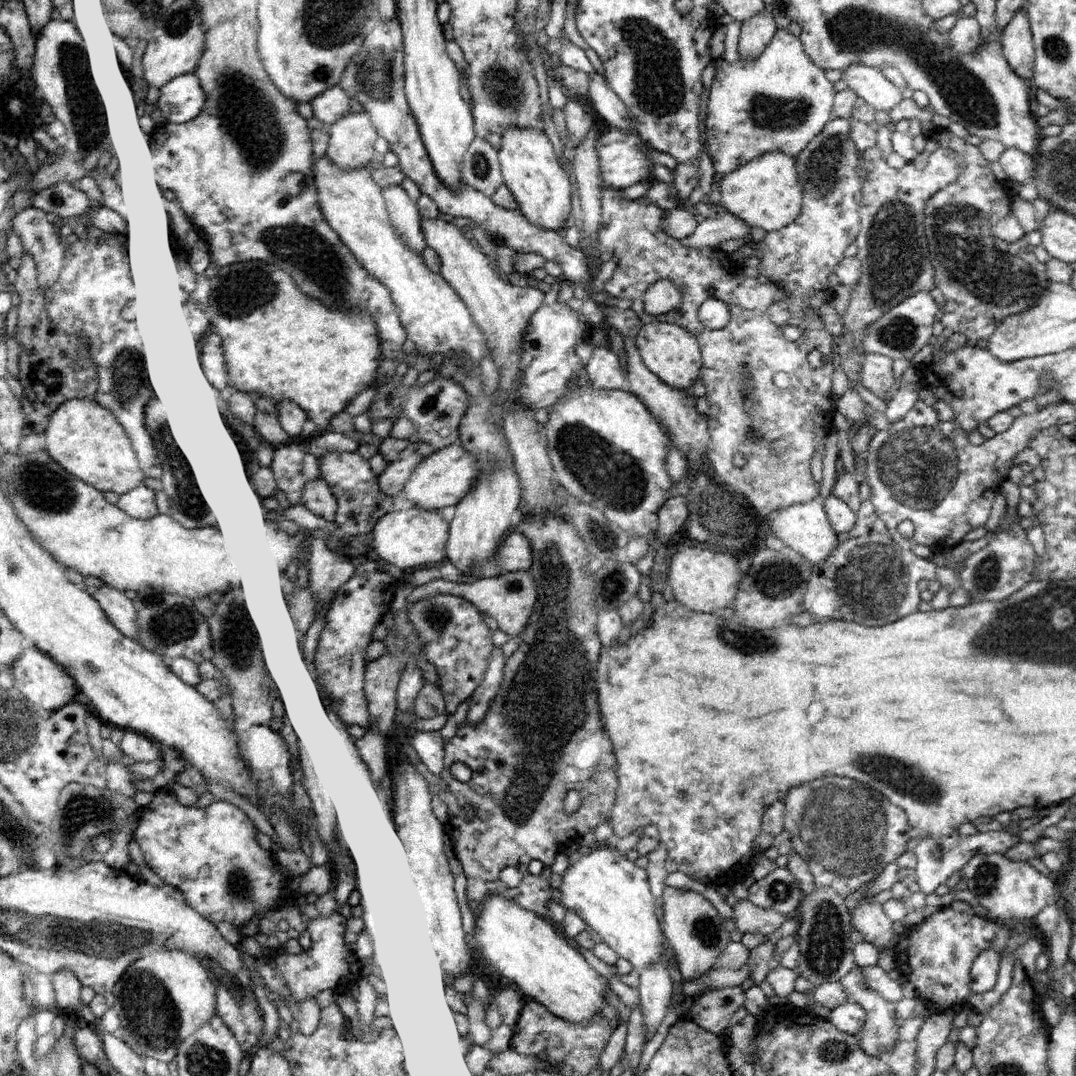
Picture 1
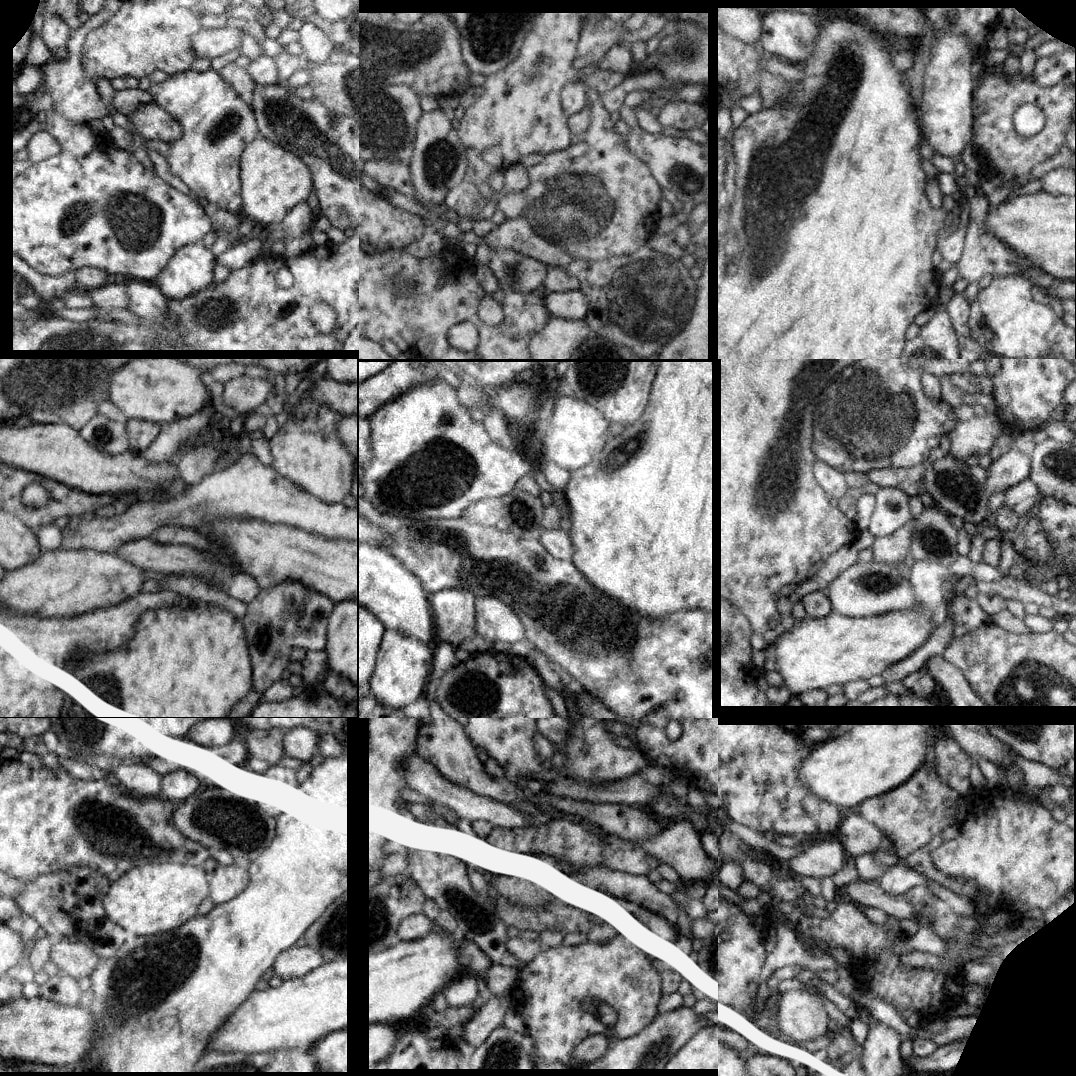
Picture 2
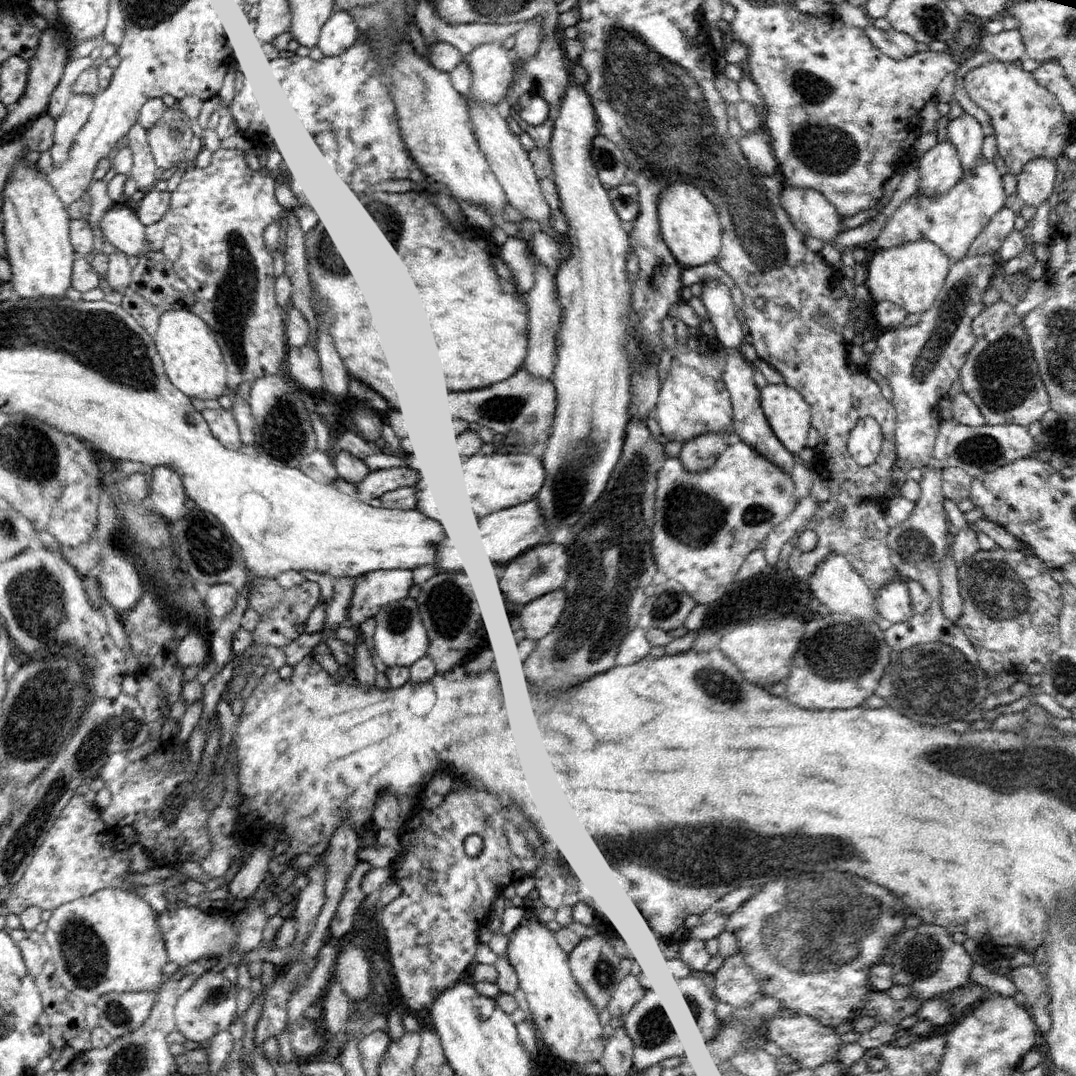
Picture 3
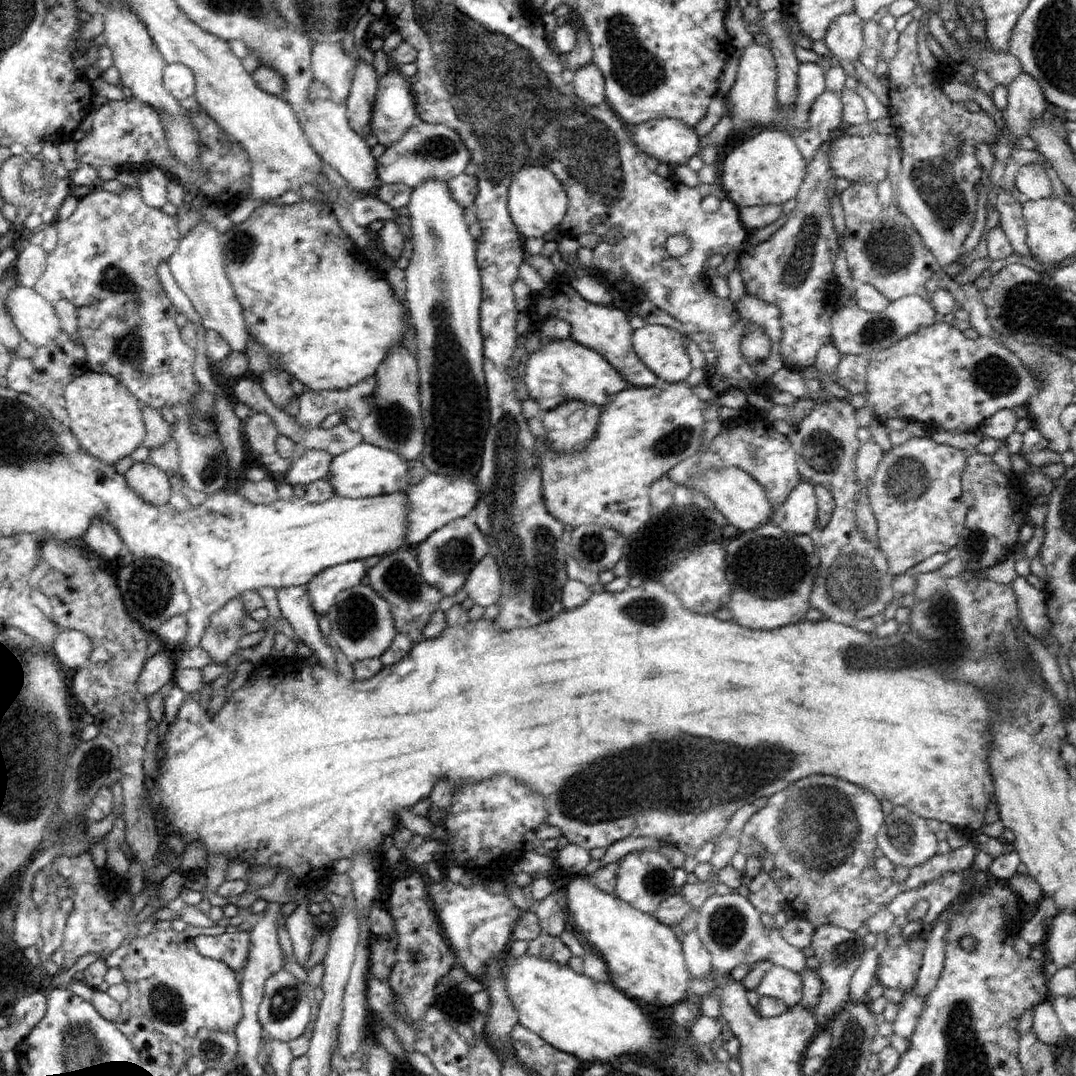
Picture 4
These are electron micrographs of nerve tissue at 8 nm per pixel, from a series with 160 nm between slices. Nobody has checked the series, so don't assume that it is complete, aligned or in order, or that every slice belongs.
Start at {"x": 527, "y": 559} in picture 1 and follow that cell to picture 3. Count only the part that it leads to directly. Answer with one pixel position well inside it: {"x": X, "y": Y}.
{"x": 535, "y": 574}

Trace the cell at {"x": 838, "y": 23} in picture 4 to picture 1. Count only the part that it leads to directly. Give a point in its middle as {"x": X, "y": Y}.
{"x": 870, "y": 86}

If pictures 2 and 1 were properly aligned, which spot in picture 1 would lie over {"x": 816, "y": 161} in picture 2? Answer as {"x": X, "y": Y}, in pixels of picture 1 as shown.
{"x": 1064, "y": 659}

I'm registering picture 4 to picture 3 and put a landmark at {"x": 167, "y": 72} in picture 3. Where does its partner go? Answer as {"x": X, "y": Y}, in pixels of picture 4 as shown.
{"x": 11, "y": 120}

